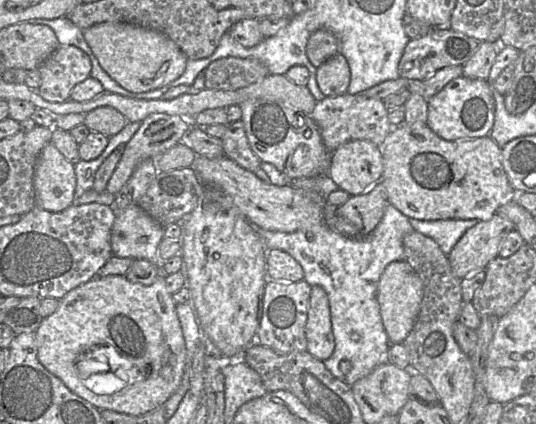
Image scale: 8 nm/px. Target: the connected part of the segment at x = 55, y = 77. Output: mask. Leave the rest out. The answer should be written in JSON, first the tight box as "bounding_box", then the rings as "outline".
{"bounding_box":[37,45,92,102],"outline":[[[60,45],[38,68],[41,84],[37,89],[39,95],[49,102],[65,102],[70,99],[73,88],[87,79],[92,70],[89,56],[73,45]]]}

